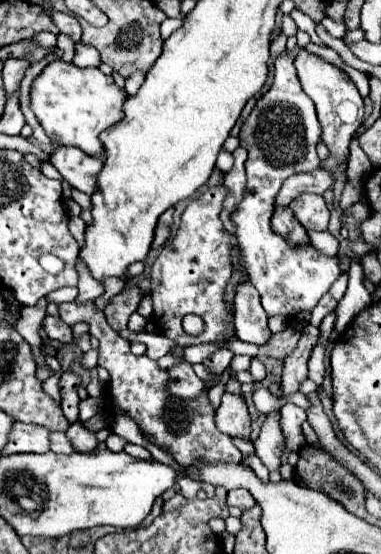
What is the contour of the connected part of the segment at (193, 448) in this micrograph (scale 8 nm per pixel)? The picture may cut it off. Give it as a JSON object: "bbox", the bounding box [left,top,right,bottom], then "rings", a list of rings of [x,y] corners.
{"bbox":[57,301,243,465],"rings":[[[87,301],[83,305],[59,303],[57,307],[59,307],[59,317],[67,325],[87,323],[89,333],[99,339],[99,365],[105,367],[111,375],[111,381],[107,385],[107,393],[109,393],[107,399],[139,425],[143,437],[149,443],[165,447],[181,465],[193,463],[193,459],[205,459],[211,463],[215,461],[241,463],[243,461],[243,455],[233,445],[231,437],[221,433],[215,427],[215,421],[213,421],[215,409],[211,407],[211,401],[209,401],[209,389],[213,387],[211,381],[205,383],[205,391],[201,395],[193,399],[181,399],[181,397],[177,399],[175,395],[167,391],[167,383],[169,383],[167,371],[161,369],[157,361],[149,359],[147,355],[141,355],[141,357],[133,355],[129,349],[129,341],[121,339],[117,331],[109,327],[103,311],[99,311],[93,301]]]}

